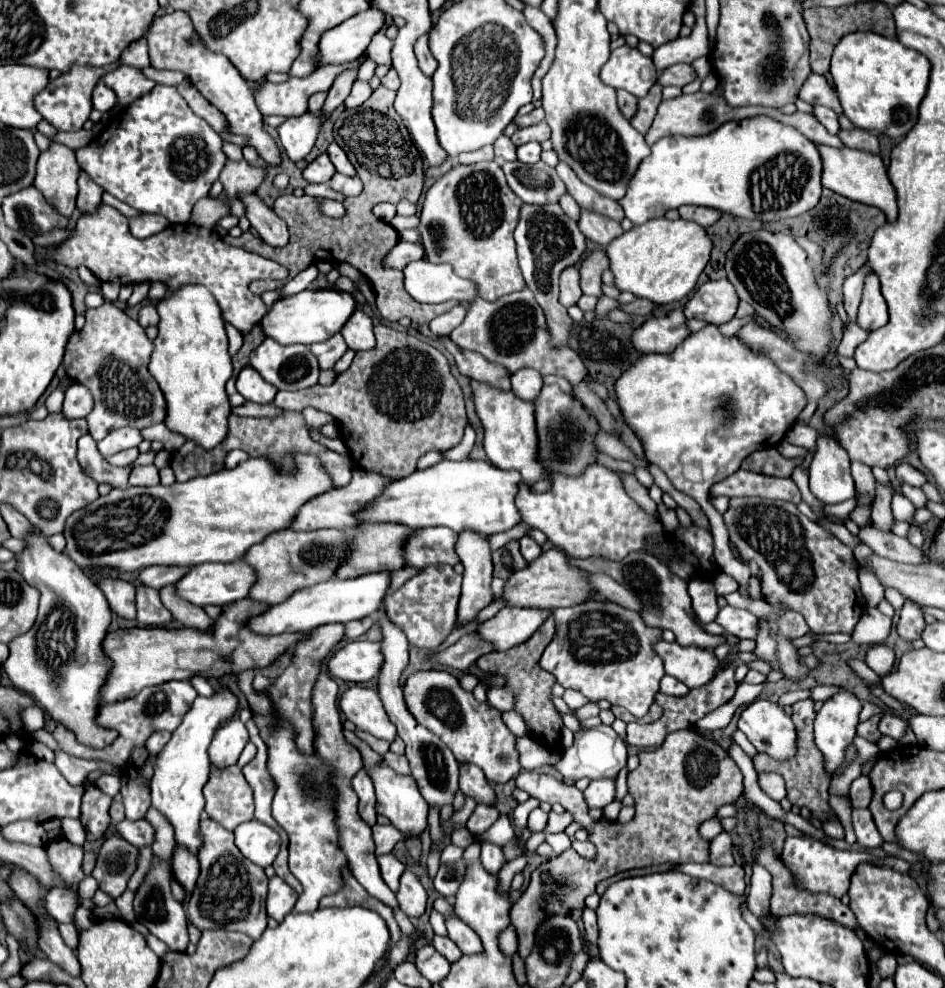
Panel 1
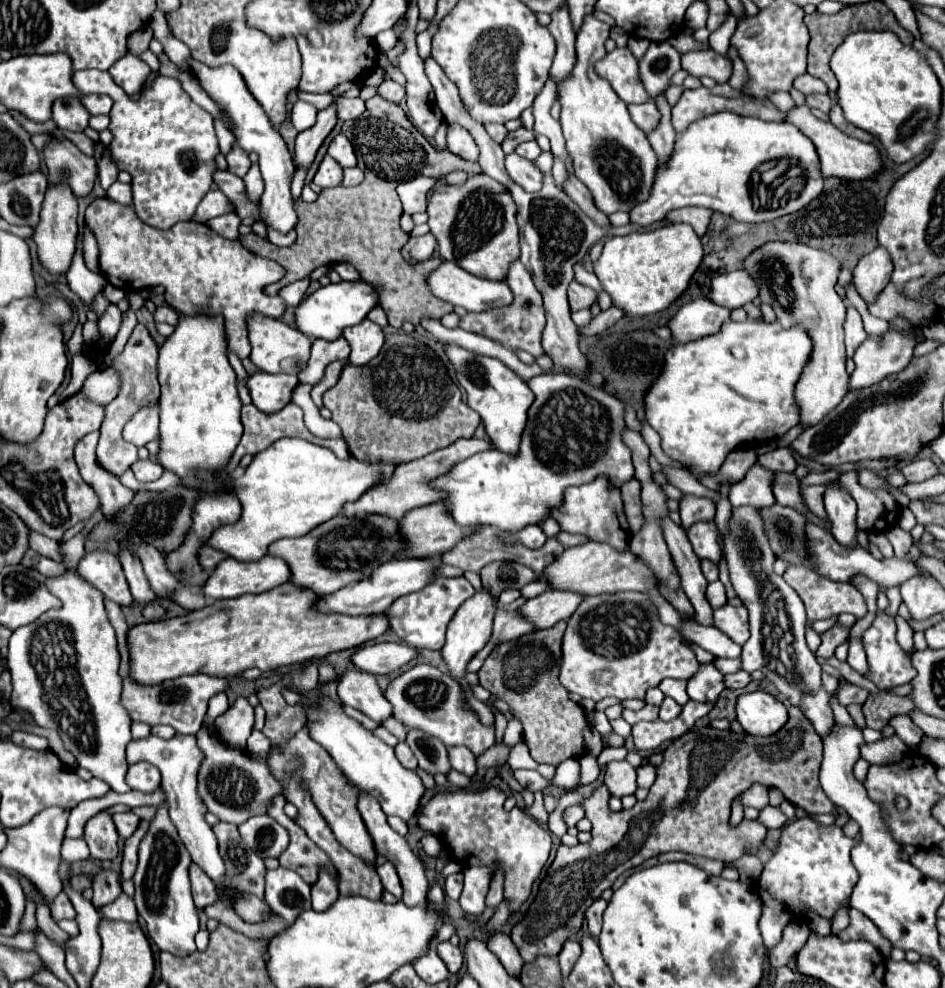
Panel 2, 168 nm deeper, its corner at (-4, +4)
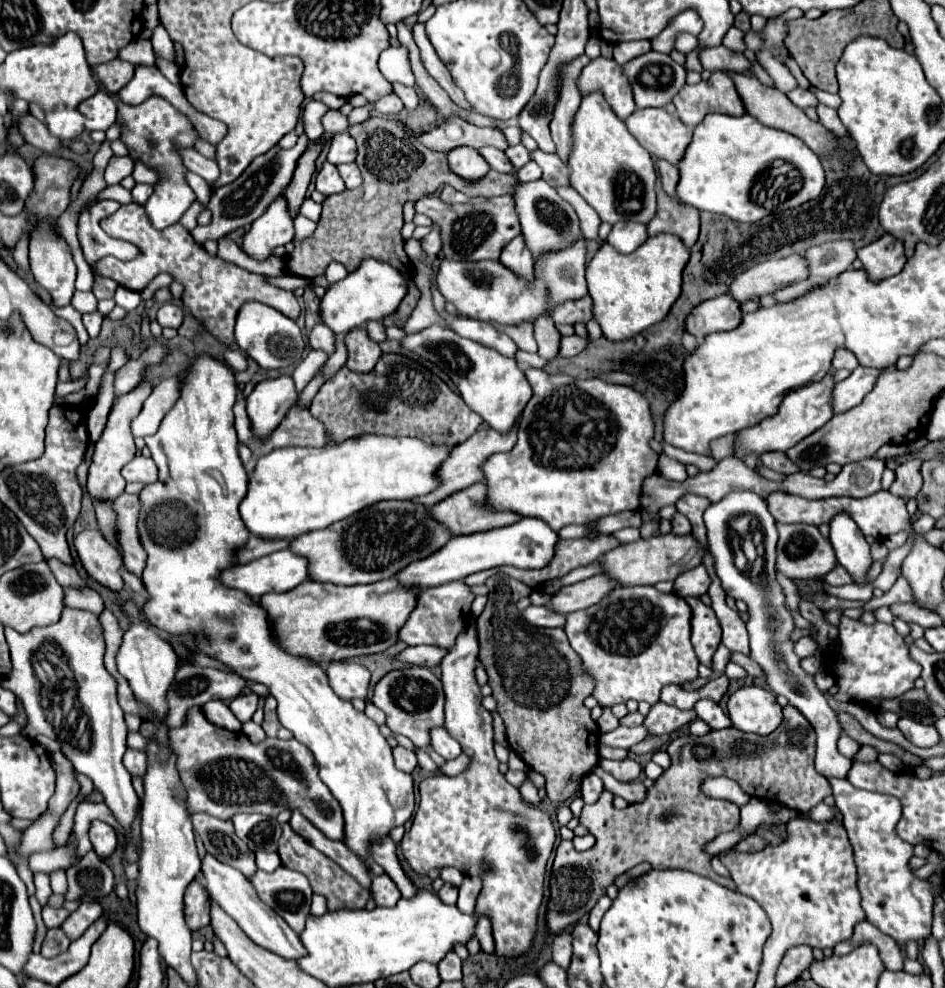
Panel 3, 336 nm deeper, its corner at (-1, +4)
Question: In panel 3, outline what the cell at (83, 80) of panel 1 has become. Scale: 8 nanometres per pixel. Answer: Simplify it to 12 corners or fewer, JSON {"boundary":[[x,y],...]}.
{"boundary":[[71,108],[47,112],[47,126],[61,140],[83,132],[83,114]]}

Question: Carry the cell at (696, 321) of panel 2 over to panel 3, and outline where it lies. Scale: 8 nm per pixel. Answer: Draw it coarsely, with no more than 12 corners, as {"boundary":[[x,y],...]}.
{"boundary":[[723,294],[691,310],[687,332],[701,340],[733,330],[739,304]]}

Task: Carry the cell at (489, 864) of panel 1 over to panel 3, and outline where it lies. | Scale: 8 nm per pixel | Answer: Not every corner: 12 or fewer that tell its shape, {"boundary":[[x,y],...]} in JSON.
{"boundary":[[477,916],[475,936],[483,952],[493,952],[491,918]]}

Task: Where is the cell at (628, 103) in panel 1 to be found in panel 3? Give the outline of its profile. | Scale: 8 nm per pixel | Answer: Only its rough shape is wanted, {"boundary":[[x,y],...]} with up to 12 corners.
{"boundary":[[637,108],[625,124],[645,150],[671,164],[693,138],[663,108]]}

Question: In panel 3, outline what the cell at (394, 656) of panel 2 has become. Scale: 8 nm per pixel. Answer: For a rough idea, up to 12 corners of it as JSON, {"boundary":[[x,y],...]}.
{"boundary":[[413,646],[395,660],[419,666],[437,666],[447,650]]}

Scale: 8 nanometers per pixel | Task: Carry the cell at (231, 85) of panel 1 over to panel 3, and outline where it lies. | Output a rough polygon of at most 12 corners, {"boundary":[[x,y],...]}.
{"boundary":[[283,194],[243,236],[249,256],[263,260],[295,236]]}

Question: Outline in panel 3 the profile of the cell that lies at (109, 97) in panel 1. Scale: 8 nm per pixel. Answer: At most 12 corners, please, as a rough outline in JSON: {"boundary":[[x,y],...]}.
{"boundary":[[97,92],[79,104],[87,130],[107,130],[117,106]]}

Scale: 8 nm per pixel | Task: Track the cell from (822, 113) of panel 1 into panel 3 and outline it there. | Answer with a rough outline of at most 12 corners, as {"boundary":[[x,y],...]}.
{"boundary":[[795,88],[787,92],[799,108],[815,108],[819,100],[811,90]]}

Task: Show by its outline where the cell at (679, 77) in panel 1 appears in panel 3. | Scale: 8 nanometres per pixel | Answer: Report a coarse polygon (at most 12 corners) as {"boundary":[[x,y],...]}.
{"boundary":[[725,46],[701,48],[701,66],[745,72],[751,66],[743,54]]}

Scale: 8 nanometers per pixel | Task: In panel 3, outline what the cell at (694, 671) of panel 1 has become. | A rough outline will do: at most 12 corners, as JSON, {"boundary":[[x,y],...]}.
{"boundary":[[699,700],[695,712],[713,730],[729,728],[731,720],[713,700]]}

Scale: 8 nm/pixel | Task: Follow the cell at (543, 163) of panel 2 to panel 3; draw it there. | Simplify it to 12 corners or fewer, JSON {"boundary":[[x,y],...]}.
{"boundary":[[535,162],[525,164],[517,170],[521,182],[541,178],[541,170]]}

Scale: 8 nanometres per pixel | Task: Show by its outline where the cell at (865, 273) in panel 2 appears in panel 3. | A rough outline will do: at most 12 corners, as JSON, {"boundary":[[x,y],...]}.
{"boundary":[[883,234],[857,252],[871,282],[899,274],[903,242]]}

